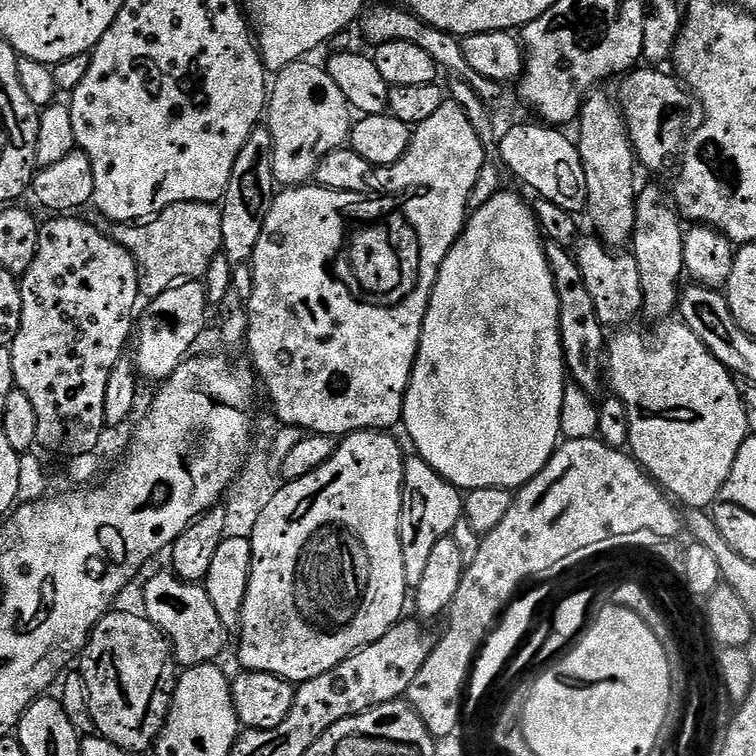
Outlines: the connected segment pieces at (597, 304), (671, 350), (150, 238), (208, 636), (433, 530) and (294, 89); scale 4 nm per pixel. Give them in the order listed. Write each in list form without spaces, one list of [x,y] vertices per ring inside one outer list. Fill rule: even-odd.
[[[588,234],[584,238],[575,245],[574,255],[582,270],[582,278],[586,278],[586,290],[590,290],[590,298],[594,298],[594,310],[598,310],[598,318],[605,329],[623,329],[644,310],[638,262],[627,251],[607,248],[595,235]]]
[[[682,322],[672,323],[661,323],[657,327],[660,329],[652,337],[643,336],[640,332],[628,332],[632,330],[617,331],[613,335],[616,337],[613,340],[611,337],[606,344],[606,380],[609,385],[612,383],[611,391],[619,396],[622,403],[626,406],[626,414],[630,418],[628,448],[636,463],[664,489],[669,497],[675,498],[677,501],[680,499],[684,506],[688,508],[707,509],[718,498],[726,478],[730,478],[730,470],[734,467],[734,458],[738,458],[738,450],[742,446],[742,442],[750,434],[748,423],[746,422],[746,410],[740,397],[741,389],[739,387],[736,388],[737,381],[728,368],[722,366],[722,362],[718,362],[718,358],[714,358],[714,354],[710,354],[710,350],[706,350],[706,346],[700,341],[698,334],[691,332]]]
[[[178,202],[162,210],[151,220],[131,224],[113,223],[112,239],[117,240],[134,258],[140,275],[140,295],[144,298],[161,296],[167,288],[181,282],[196,282],[207,277],[210,262],[221,255],[222,218],[216,204]]]
[[[164,570],[152,576],[144,584],[143,615],[168,639],[172,655],[181,669],[193,668],[199,664],[219,661],[228,644],[229,629],[222,626],[222,618],[210,603],[210,594],[200,584],[187,584],[184,580]]]
[[[409,455],[404,461],[404,493],[400,541],[402,542],[402,570],[409,589],[415,590],[422,582],[422,573],[437,542],[452,535],[454,524],[464,515],[464,496],[449,480],[444,480],[420,456]]]
[[[307,59],[296,60],[281,72],[275,73],[268,93],[266,127],[273,138],[273,178],[280,186],[304,186],[315,177],[316,167],[334,150],[345,147],[354,123],[352,107],[346,102],[346,94],[338,90],[334,78],[323,68],[307,64]]]

